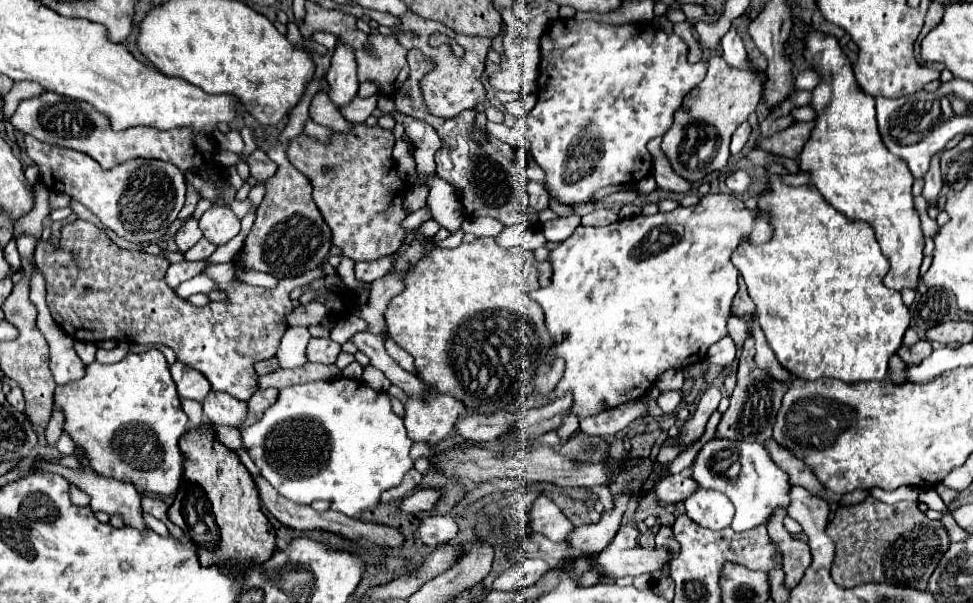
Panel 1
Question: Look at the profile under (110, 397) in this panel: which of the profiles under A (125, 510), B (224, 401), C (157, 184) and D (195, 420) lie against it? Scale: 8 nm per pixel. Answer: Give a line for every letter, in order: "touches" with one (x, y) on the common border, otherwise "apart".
A: touches (116, 479)
B: apart
C: apart
D: touches (184, 412)

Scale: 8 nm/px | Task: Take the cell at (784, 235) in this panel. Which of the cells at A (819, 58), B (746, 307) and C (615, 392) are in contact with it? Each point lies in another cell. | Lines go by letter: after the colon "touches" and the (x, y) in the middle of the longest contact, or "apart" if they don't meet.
A: touches (874, 232)
B: touches (749, 296)
C: touches (750, 243)

